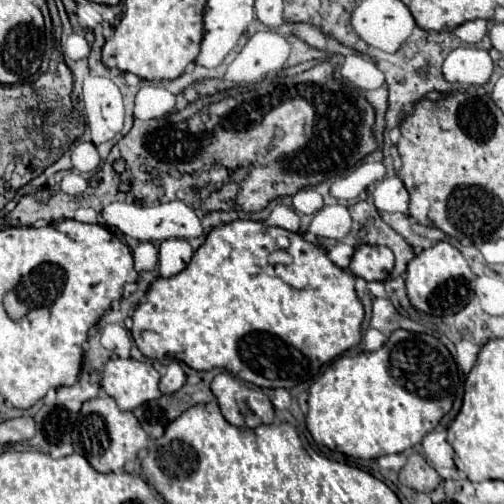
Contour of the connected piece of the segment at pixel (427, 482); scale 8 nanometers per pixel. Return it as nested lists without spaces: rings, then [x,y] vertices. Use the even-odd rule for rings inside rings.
[[[411,454],[407,464],[399,472],[401,484],[417,492],[433,492],[441,484],[441,476],[427,464],[421,454]]]

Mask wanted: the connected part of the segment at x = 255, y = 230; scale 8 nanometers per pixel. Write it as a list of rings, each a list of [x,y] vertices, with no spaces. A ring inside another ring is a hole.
[[[233,220],[217,226],[193,254],[183,272],[167,280],[157,278],[147,300],[135,308],[131,334],[143,356],[153,360],[175,358],[193,370],[225,368],[237,378],[259,388],[287,388],[313,380],[321,366],[357,346],[361,340],[363,304],[355,292],[355,276],[335,266],[327,250],[307,242],[301,234],[255,220]],[[277,236],[289,238],[291,264],[271,264],[269,254],[277,250]]]

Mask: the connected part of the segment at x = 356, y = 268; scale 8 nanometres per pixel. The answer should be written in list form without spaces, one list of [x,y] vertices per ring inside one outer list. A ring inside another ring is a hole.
[[[359,246],[351,260],[349,270],[367,282],[385,282],[395,266],[395,256],[383,246]]]

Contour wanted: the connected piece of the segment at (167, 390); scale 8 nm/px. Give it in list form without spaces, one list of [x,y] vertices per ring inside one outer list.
[[[171,362],[171,364],[167,366],[167,372],[165,372],[163,378],[161,378],[161,384],[159,384],[161,392],[163,392],[163,394],[173,394],[173,392],[177,392],[183,384],[185,384],[185,372],[183,372],[181,364],[179,364],[179,362]]]

